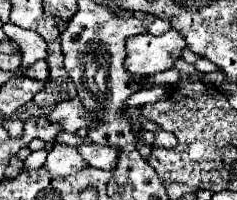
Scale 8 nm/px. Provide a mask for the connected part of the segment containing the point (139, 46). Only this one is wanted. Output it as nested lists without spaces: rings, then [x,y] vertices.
[[[174,29],[158,37],[150,33],[130,37],[126,39],[126,71],[136,77],[166,71],[174,65],[176,59],[180,59],[184,47],[184,37]]]

